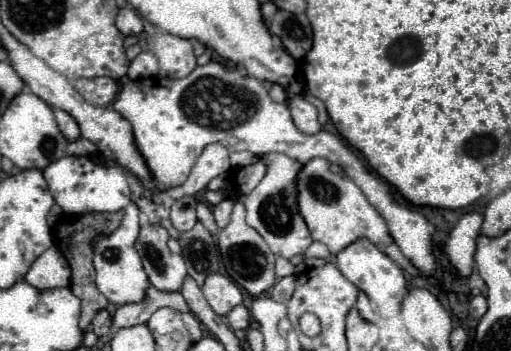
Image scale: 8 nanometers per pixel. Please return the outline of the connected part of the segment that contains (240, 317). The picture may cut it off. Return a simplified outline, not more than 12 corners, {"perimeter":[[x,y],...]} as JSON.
{"perimeter":[[244,305],[234,307],[228,315],[232,329],[250,327],[250,313]]}

